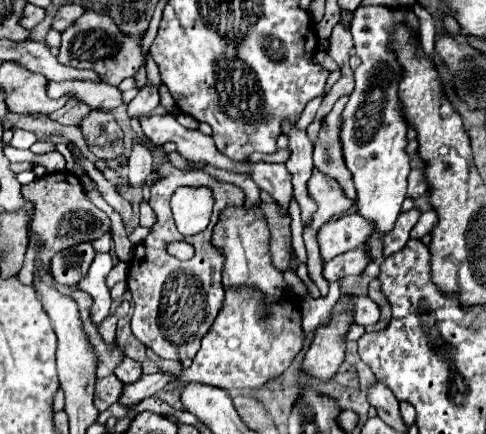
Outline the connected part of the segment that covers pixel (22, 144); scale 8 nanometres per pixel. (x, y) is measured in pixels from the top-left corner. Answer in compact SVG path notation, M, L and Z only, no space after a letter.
M19 128L13 130L13 140L11 140L13 148L31 148L35 142L37 142L37 136L33 132L19 130Z

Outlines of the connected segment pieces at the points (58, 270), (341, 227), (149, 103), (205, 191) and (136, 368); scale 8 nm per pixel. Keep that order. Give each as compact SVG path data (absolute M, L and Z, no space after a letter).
M89 242L71 246L53 256L51 274L59 284L75 286L87 274L87 268L93 262L93 258L95 258L95 250Z
M359 212L345 214L339 220L329 220L319 230L319 250L323 262L329 262L337 254L343 254L363 242L371 234L371 224L359 216Z
M145 86L129 104L127 104L127 114L129 118L141 118L153 112L159 106L159 92L153 86Z
M207 186L177 188L171 196L171 208L177 230L183 236L199 234L207 228L213 210L213 190Z
M125 358L117 368L115 368L115 376L125 382L125 384L133 384L141 378L141 364L131 360L131 358Z

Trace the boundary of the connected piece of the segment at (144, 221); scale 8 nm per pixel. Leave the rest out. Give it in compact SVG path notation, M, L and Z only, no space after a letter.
M148 202L140 203L139 224L143 227L151 228L156 222L156 215Z

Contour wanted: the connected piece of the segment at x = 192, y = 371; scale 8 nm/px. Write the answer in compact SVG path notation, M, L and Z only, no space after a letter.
M233 286L225 290L223 306L205 334L193 364L181 370L173 386L179 388L187 382L201 382L225 390L259 388L271 378L281 376L303 350L303 344L305 332L301 328L301 306L297 302L283 296L269 306L257 288Z

